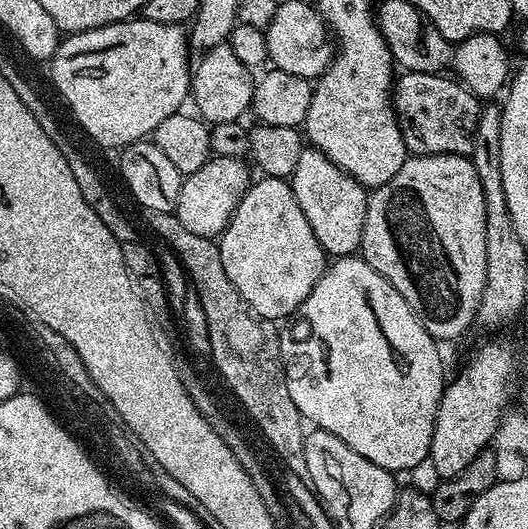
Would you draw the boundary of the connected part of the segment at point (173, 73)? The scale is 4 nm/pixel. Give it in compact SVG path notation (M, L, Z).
M136 16L125 22L114 22L96 30L82 30L79 34L64 37L49 63L49 77L55 81L54 89L71 100L96 147L122 148L154 135L157 124L180 113L182 106L179 105L188 101L193 62L187 59L187 50L189 38L182 25L157 24Z

